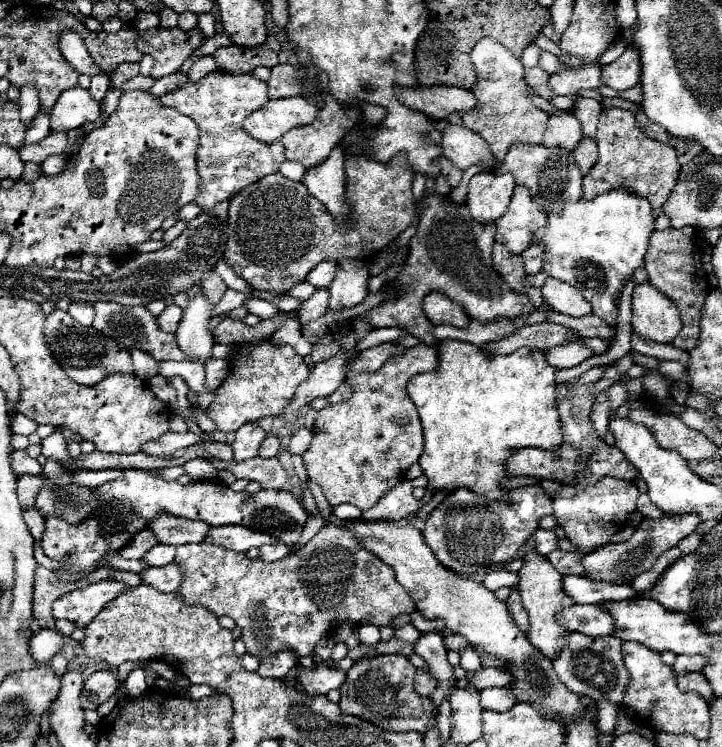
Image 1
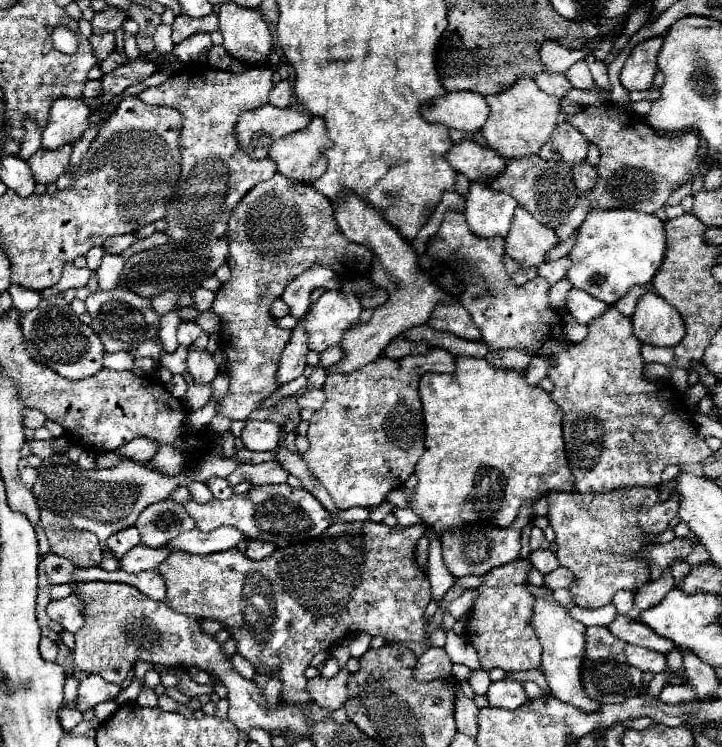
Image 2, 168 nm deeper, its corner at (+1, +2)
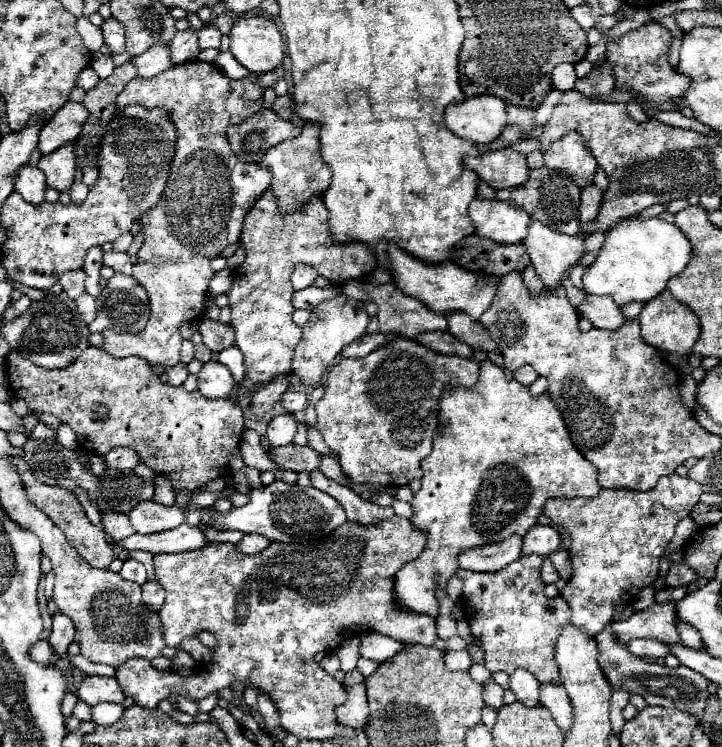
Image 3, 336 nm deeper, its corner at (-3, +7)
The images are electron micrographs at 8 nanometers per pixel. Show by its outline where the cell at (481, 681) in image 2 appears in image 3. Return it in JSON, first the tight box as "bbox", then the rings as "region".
{"bbox":[484,682,504,710],"region":[[[488,682],[484,684],[484,700],[490,708],[500,710],[504,706],[504,688],[498,686],[496,682]]]}

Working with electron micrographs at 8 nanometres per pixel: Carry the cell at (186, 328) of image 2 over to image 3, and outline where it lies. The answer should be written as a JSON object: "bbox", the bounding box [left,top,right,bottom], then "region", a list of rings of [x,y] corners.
{"bbox":[198,318,234,352],"region":[[[202,318],[198,322],[198,332],[202,334],[202,342],[212,350],[212,352],[220,352],[228,346],[234,344],[234,332],[230,324],[224,324],[220,320],[210,320],[210,318]]]}

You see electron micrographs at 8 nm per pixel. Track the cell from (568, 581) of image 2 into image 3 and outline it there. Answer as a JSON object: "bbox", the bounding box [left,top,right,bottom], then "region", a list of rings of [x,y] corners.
{"bbox":[542,558,560,584],"region":[[[544,558],[544,562],[542,562],[542,580],[544,580],[544,584],[554,584],[558,578],[560,578],[560,576],[558,576],[558,572],[554,570],[552,562],[550,562],[548,558]]]}

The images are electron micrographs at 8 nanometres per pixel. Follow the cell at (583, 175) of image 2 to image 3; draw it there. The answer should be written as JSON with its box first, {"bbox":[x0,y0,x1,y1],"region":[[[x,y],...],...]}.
{"bbox":[580,184,602,234],"region":[[[594,184],[588,188],[582,188],[582,204],[580,204],[580,234],[588,234],[588,220],[596,220],[600,212],[600,200],[602,190]]]}

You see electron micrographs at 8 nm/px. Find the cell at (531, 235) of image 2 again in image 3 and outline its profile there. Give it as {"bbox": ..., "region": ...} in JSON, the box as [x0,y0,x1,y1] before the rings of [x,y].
{"bbox":[524,220,584,290],"region":[[[532,220],[528,226],[528,238],[524,246],[530,254],[532,266],[536,274],[542,278],[548,290],[556,290],[564,278],[564,274],[580,262],[584,254],[584,238],[556,234],[548,226]]]}

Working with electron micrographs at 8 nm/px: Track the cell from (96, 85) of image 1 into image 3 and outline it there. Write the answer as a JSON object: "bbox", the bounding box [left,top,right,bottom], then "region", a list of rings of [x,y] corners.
{"bbox":[78,66,100,90],"region":[[[88,66],[88,68],[84,68],[84,72],[80,72],[80,78],[78,78],[78,88],[82,88],[82,90],[92,90],[94,86],[96,86],[96,82],[98,82],[100,78],[98,78],[98,74]]]}

